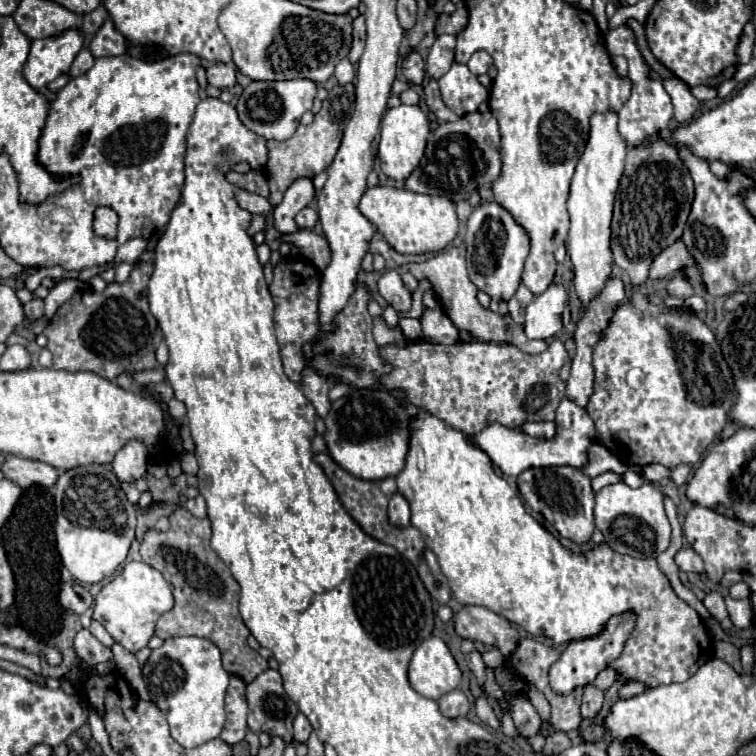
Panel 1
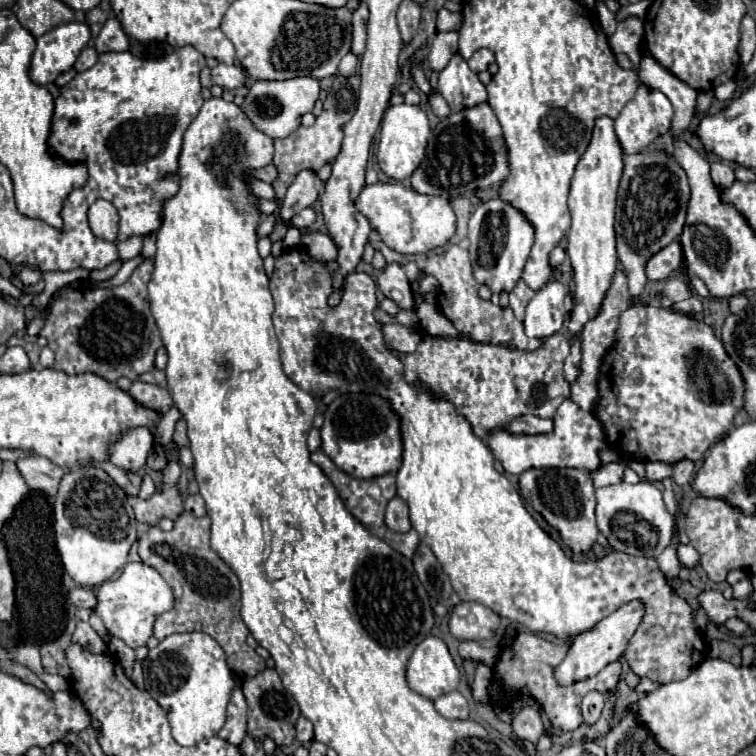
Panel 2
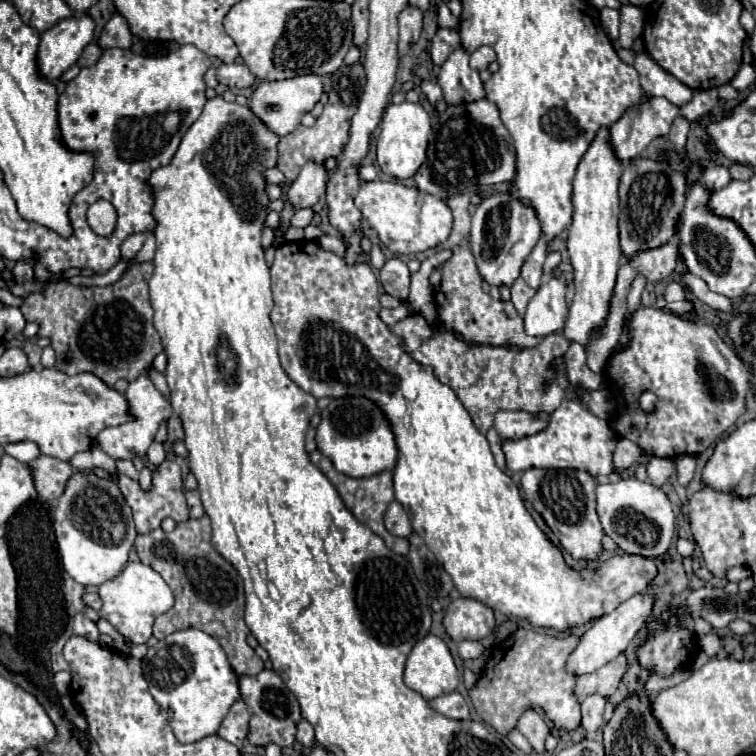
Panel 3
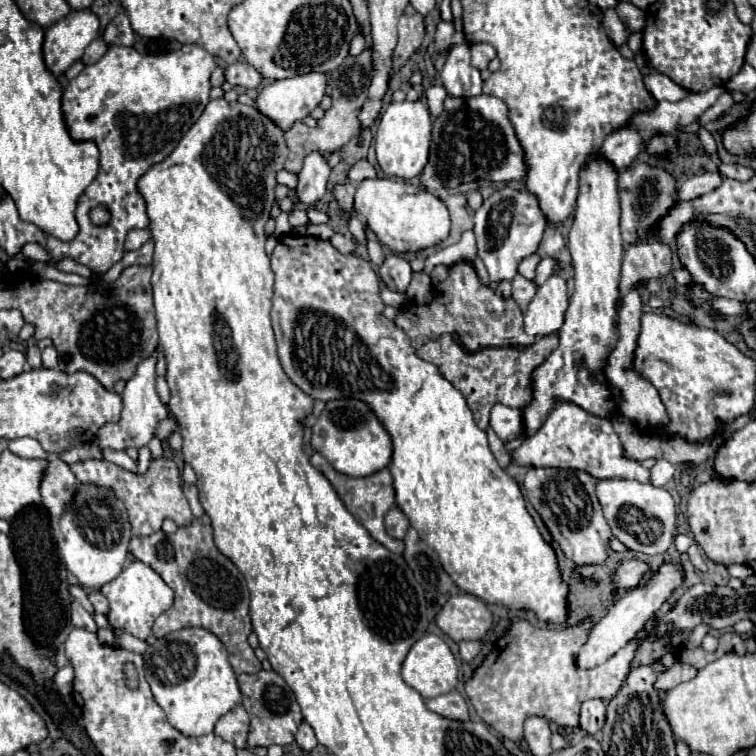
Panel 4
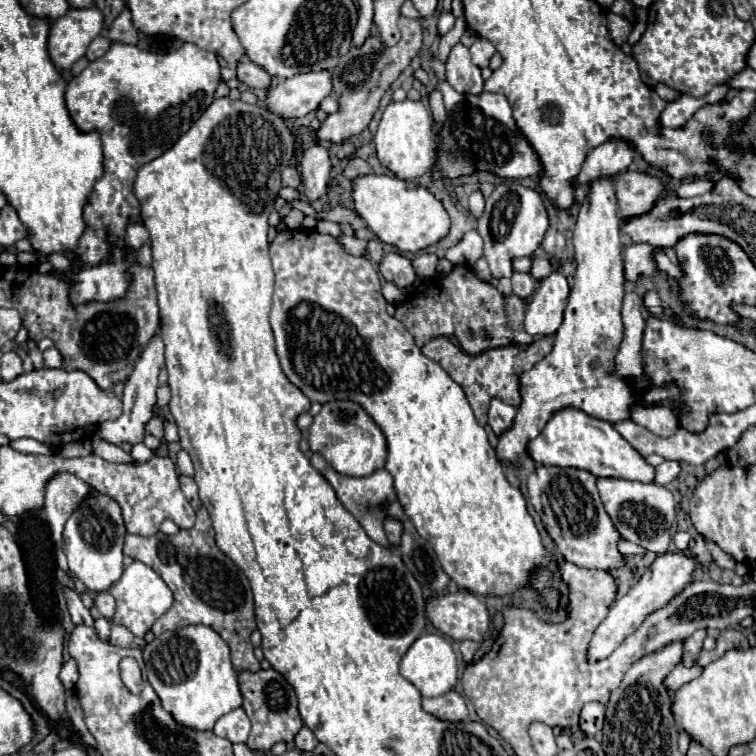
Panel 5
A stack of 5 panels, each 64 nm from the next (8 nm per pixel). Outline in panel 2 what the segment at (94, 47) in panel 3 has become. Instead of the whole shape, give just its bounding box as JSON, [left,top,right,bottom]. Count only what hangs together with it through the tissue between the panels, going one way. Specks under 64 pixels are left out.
[74,46,98,72]

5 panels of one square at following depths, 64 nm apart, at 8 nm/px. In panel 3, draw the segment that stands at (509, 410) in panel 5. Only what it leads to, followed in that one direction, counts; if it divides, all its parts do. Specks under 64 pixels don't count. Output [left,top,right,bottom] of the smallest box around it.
[494,412,546,440]

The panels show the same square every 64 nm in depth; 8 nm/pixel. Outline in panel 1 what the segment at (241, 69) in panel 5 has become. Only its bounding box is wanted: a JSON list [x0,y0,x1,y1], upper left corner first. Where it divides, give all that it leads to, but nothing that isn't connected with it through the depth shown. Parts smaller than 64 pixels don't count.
[206,64,236,88]

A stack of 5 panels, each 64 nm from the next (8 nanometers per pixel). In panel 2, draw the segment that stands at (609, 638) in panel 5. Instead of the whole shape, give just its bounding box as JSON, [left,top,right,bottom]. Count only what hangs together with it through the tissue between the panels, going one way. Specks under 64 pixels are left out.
[554,600,644,686]

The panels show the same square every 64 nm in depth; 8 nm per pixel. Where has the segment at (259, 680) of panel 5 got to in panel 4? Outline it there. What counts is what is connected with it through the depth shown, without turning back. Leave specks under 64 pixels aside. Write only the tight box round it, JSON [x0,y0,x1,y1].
[238,670,302,746]

